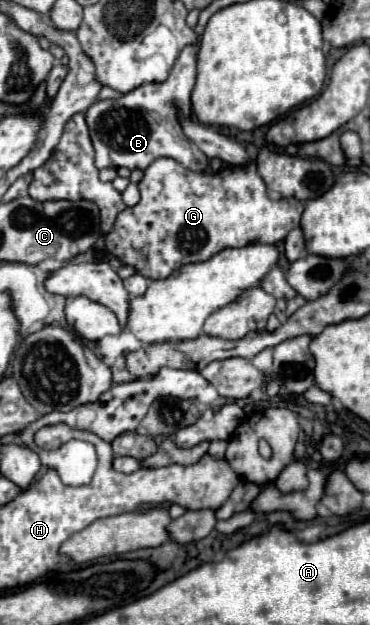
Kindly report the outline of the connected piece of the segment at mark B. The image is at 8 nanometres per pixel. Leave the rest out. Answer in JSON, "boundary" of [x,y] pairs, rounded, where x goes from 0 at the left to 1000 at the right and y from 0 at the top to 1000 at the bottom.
{"boundary":[[[376,142],[316,155],[251,165],[235,174],[235,200],[257,235],[257,264],[278,267],[343,267],[397,270],[430,251],[462,251],[516,274],[554,274],[565,254],[538,235],[500,219],[484,197],[484,184],[403,184],[403,149]]]}

